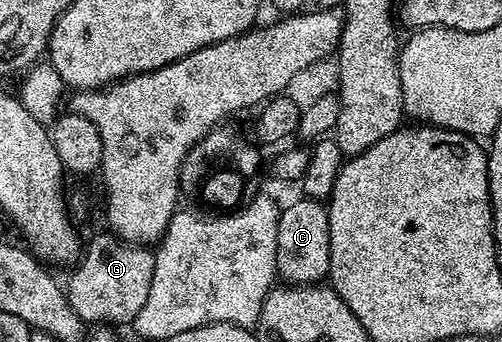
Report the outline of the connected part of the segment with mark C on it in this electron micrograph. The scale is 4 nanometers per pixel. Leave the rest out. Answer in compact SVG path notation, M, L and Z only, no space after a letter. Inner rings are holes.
M299 197L280 212L276 238L276 270L288 285L316 285L328 279L330 229L328 208L321 200Z

